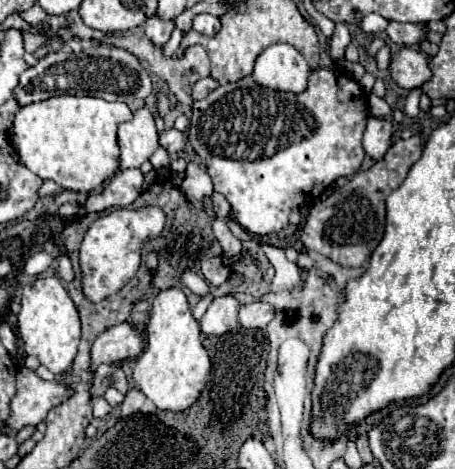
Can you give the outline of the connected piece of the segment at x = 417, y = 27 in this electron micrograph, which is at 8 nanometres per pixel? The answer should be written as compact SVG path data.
M392 21L388 31L388 37L398 45L414 45L422 43L426 39L425 25L422 23L396 23Z

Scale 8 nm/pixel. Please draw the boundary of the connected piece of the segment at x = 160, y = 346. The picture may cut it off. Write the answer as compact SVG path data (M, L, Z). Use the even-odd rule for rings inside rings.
M170 287L166 291L160 291L152 303L152 313L150 313L150 321L146 325L146 347L142 351L142 355L136 359L134 365L134 381L136 387L158 407L158 409L170 409L170 411L182 411L188 409L200 395L200 391L206 387L206 383L210 381L210 355L206 351L206 347L202 345L202 331L200 331L200 323L194 319L190 307L188 307L188 299L184 295L184 291L180 287Z

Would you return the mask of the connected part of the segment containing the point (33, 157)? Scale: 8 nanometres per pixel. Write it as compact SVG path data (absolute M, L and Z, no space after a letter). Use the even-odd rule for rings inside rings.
M56 95L46 101L30 103L26 107L20 107L20 111L14 117L14 125L10 129L10 143L14 151L18 153L20 161L36 173L40 179L52 179L62 189L70 191L98 191L116 171L118 171L118 141L116 141L116 129L120 123L130 121L132 111L126 103L120 101L104 101L100 97L78 97L78 95Z

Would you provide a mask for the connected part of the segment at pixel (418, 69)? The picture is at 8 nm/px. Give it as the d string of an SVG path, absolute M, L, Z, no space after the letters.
M402 47L392 59L390 59L390 75L402 89L416 89L422 87L430 79L430 67L428 59L422 51Z

